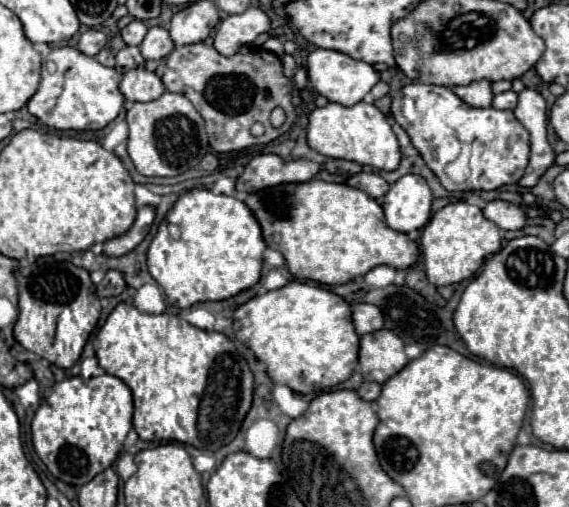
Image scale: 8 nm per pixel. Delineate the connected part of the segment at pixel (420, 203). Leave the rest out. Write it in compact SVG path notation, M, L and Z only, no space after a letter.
M423 176L399 178L383 198L385 224L397 232L419 230L429 222L433 194Z

